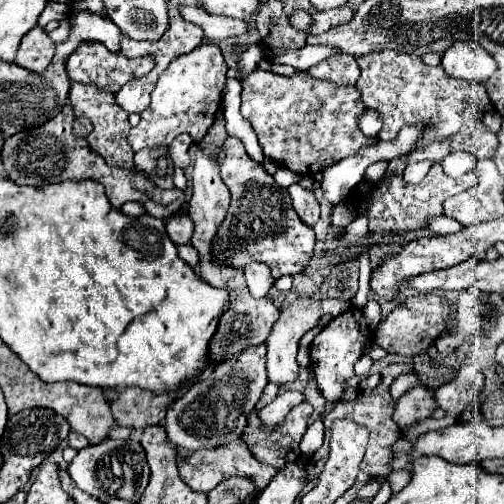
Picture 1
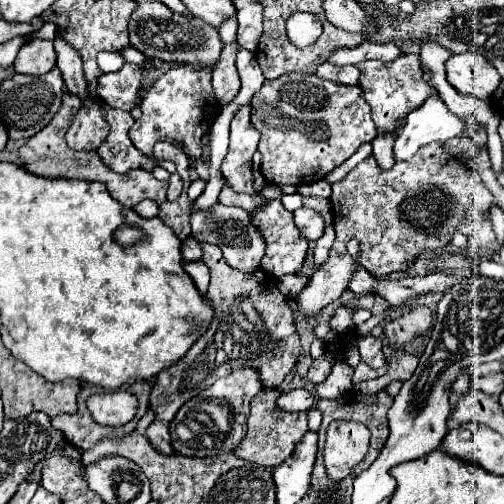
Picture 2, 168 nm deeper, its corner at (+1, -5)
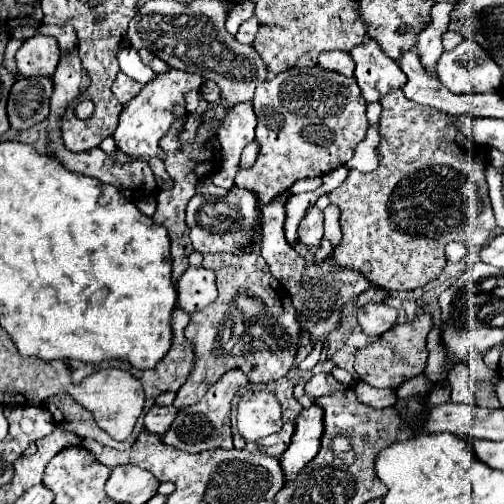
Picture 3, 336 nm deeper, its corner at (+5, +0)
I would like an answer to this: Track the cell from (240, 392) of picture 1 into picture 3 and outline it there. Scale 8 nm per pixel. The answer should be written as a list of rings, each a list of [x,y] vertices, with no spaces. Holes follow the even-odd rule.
[[[232,369],[232,371],[224,373],[224,377],[220,377],[208,389],[208,393],[204,395],[204,399],[200,403],[178,411],[176,421],[160,439],[170,447],[184,449],[184,451],[190,451],[190,453],[200,453],[204,449],[234,449],[232,429],[230,429],[230,401],[246,385],[248,385],[248,379],[240,369]],[[204,419],[206,419],[206,427],[204,427]]]

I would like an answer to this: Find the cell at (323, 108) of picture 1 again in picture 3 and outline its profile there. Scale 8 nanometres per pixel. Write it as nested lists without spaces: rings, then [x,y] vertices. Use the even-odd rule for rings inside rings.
[[[318,65],[288,69],[274,79],[260,83],[252,103],[258,117],[256,141],[260,145],[260,155],[250,169],[238,171],[236,187],[252,191],[258,209],[288,191],[298,179],[314,175],[322,177],[324,173],[346,165],[368,129],[366,101],[356,79],[326,71]],[[302,125],[306,129],[320,129],[320,133],[300,135],[298,131]],[[306,139],[316,139],[316,143]]]

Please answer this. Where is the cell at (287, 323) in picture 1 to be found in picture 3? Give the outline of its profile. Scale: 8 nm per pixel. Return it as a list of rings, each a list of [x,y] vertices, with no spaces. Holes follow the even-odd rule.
[[[402,89],[390,91],[380,99],[380,167],[372,173],[350,169],[348,179],[328,197],[340,209],[342,243],[334,249],[334,261],[342,267],[360,271],[372,285],[386,291],[410,291],[436,279],[444,265],[444,247],[450,241],[464,243],[466,227],[478,217],[478,227],[494,229],[492,211],[464,211],[464,187],[488,187],[484,179],[486,163],[474,159],[476,143],[460,135],[452,119],[436,115],[432,107],[420,107],[404,97]]]

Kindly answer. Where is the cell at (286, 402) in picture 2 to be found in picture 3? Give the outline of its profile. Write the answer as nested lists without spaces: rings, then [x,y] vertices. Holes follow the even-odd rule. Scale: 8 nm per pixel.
[[[318,373],[318,375],[314,375],[314,377],[308,381],[308,385],[306,385],[306,393],[308,393],[312,399],[324,397],[324,395],[332,395],[332,393],[344,391],[344,389],[348,389],[348,385],[338,383],[338,381],[336,381],[332,375],[328,375],[328,373]]]

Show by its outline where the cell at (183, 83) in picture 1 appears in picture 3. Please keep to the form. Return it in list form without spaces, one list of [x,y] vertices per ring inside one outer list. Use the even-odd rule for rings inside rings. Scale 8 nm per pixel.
[[[168,71],[158,75],[154,81],[142,87],[142,91],[132,99],[132,107],[124,107],[120,115],[120,123],[114,131],[114,141],[120,151],[138,159],[138,157],[158,157],[164,159],[164,151],[160,147],[160,139],[168,133],[172,121],[176,117],[184,117],[184,93],[188,89],[198,89],[202,85],[202,77],[186,71]]]

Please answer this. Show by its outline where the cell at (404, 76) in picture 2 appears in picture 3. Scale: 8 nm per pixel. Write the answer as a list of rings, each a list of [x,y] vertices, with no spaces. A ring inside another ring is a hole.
[[[366,39],[364,43],[352,47],[350,55],[356,63],[354,77],[366,101],[380,101],[382,95],[394,91],[396,87],[404,87],[406,75],[388,55],[384,55],[374,39]]]

